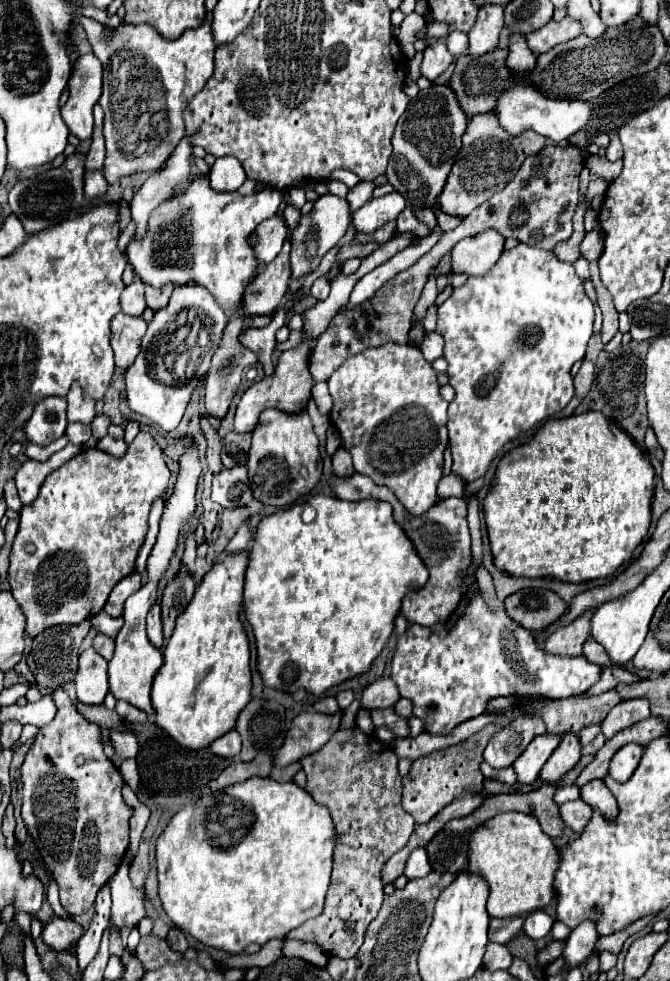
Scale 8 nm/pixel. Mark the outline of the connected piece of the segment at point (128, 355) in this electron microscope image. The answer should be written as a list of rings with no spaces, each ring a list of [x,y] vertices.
[[[119,314],[111,322],[111,346],[115,352],[115,364],[121,370],[127,370],[137,354],[141,352],[141,340],[145,336],[147,322],[141,316]]]

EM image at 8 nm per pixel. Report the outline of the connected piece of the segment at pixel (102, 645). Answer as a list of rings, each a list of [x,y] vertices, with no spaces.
[[[97,634],[95,640],[93,640],[93,648],[95,648],[95,652],[99,652],[105,660],[111,660],[111,656],[113,656],[113,646],[115,646],[113,638],[103,636],[103,634]]]

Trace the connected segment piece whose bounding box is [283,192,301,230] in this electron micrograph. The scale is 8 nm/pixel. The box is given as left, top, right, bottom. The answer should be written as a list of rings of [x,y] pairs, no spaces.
[[[283,192],[283,202],[287,204],[287,208],[285,208],[285,212],[283,212],[283,218],[285,218],[289,230],[295,230],[299,218],[301,218],[301,210],[293,206],[293,202],[291,202],[291,198],[289,198],[289,192]]]

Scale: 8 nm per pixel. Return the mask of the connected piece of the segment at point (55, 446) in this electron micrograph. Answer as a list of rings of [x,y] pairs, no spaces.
[[[63,436],[63,438],[59,438],[59,440],[55,440],[55,442],[53,442],[53,444],[49,444],[49,446],[27,444],[27,448],[25,448],[25,456],[27,456],[27,458],[31,458],[31,460],[45,462],[51,454],[55,454],[57,450],[61,450],[65,444],[67,444],[67,438],[65,438],[65,436]]]

